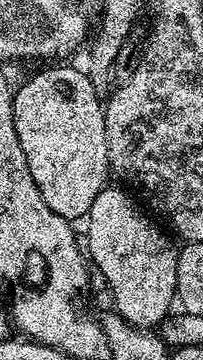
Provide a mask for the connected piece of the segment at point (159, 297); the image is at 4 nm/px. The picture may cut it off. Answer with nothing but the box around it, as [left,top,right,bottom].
[84,184,178,328]

